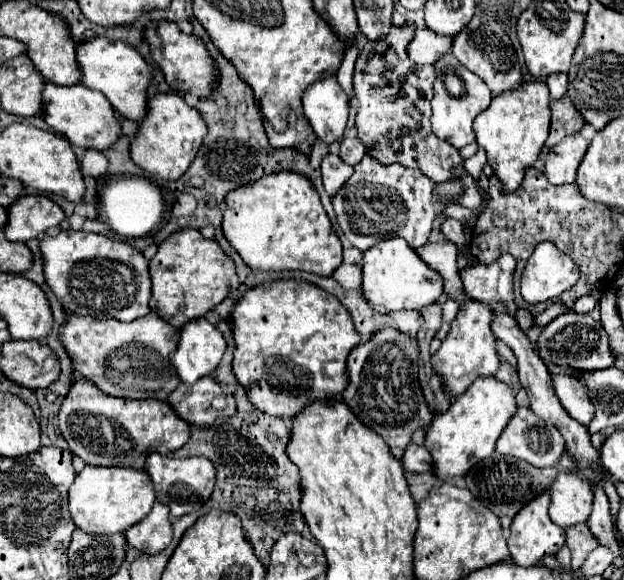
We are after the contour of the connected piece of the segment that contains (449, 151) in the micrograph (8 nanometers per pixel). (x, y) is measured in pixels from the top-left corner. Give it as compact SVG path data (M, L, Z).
M405 21L405 25L391 25L383 41L367 41L361 49L355 73L353 91L359 101L357 109L357 137L367 147L367 153L379 163L401 163L403 167L421 169L435 183L455 181L453 167L463 167L461 153L439 141L429 125L431 97L435 83L435 65L419 65L407 57L407 45L415 37L417 25Z

